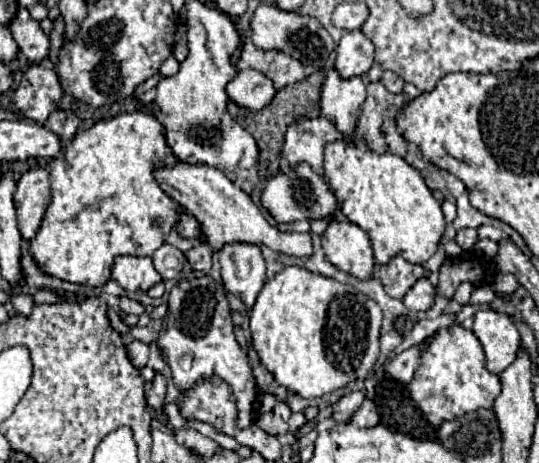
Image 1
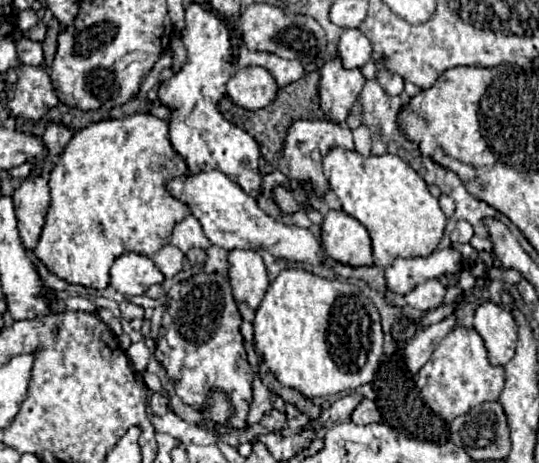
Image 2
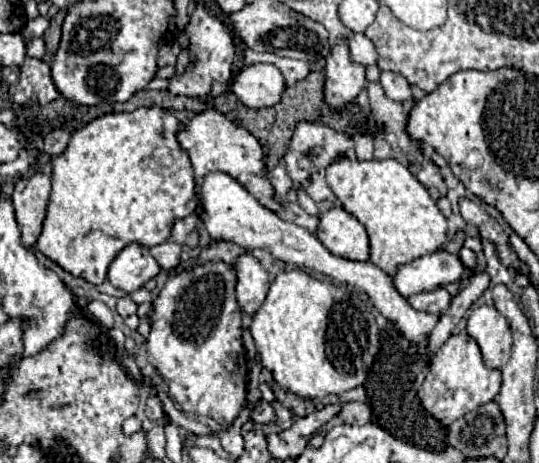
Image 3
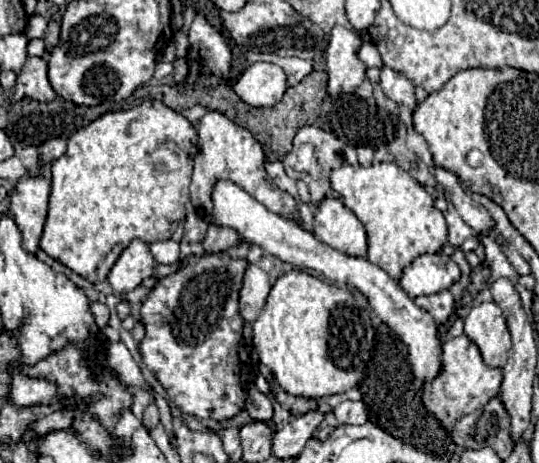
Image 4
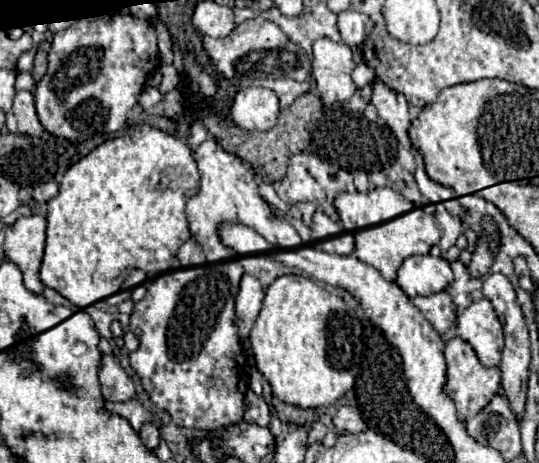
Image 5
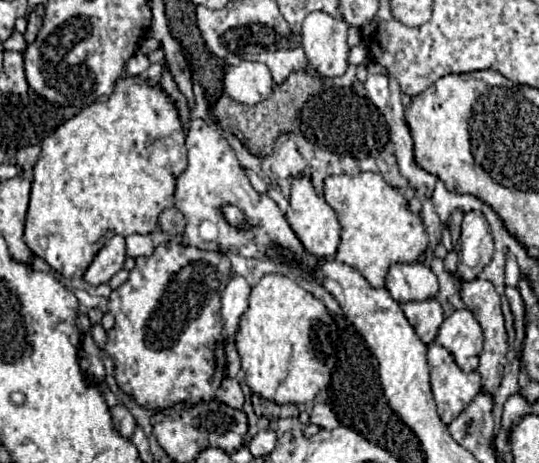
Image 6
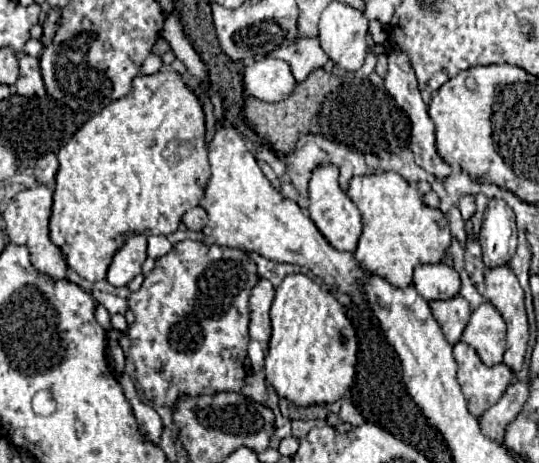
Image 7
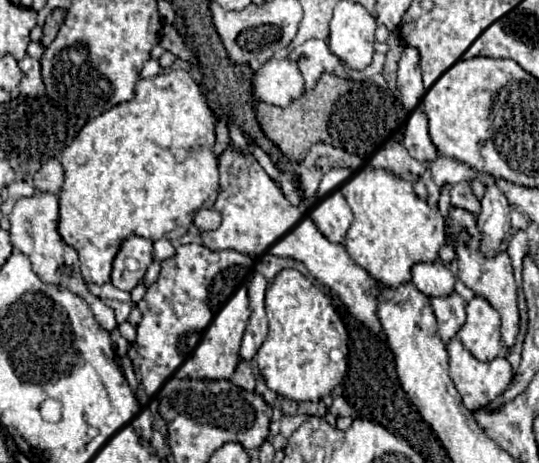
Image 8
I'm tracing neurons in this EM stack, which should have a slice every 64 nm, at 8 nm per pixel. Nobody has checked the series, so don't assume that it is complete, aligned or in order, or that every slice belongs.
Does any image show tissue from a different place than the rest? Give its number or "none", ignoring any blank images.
none

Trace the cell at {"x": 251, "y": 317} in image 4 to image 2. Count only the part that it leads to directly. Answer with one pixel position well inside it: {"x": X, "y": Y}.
{"x": 247, "y": 273}

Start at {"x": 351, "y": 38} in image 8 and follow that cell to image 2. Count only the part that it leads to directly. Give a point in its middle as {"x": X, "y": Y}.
{"x": 340, "y": 88}

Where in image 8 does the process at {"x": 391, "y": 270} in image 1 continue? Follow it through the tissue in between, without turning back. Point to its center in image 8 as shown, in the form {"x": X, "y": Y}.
{"x": 434, "y": 280}

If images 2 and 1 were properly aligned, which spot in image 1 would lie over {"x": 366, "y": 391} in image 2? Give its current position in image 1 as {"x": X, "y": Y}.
{"x": 362, "y": 393}

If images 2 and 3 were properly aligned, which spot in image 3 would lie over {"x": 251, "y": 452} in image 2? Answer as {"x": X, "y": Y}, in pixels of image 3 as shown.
{"x": 245, "y": 451}

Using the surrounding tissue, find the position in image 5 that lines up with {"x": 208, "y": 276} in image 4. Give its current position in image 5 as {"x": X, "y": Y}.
{"x": 200, "y": 284}

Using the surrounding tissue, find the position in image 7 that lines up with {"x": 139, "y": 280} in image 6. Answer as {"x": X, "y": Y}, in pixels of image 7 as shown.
{"x": 162, "y": 282}

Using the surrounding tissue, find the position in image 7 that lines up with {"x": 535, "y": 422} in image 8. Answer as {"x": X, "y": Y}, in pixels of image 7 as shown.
{"x": 538, "y": 426}

